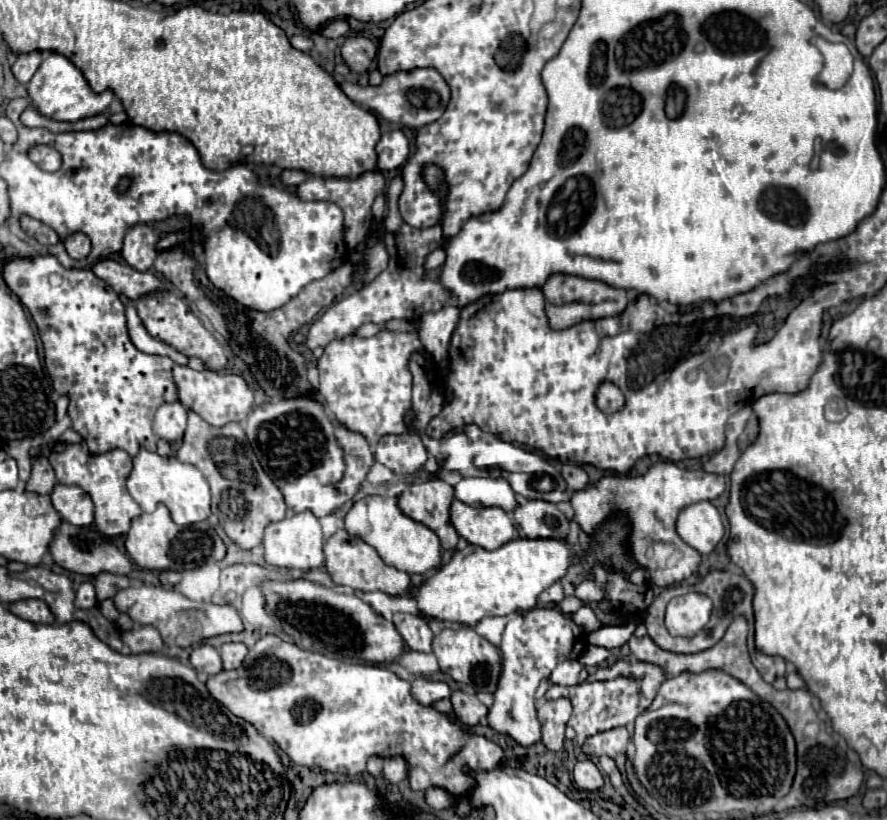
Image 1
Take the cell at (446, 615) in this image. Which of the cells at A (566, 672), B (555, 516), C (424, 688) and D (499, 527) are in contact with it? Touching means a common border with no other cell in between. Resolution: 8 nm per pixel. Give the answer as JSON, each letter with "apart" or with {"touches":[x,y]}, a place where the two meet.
{"A":"apart","B":{"touches":[541,539]},"C":"apart","D":{"touches":[488,549]}}

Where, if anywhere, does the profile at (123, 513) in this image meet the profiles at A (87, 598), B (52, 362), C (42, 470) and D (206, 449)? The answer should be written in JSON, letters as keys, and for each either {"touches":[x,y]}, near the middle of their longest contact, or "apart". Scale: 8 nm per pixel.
{"A":"apart","B":{"touches":[106,452]},"C":{"touches":[53,469]},"D":"apart"}

